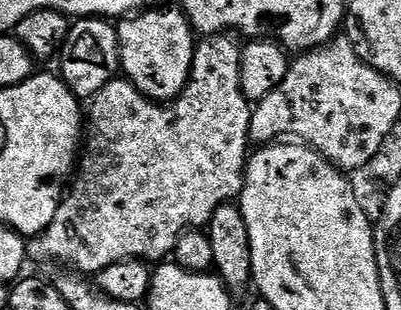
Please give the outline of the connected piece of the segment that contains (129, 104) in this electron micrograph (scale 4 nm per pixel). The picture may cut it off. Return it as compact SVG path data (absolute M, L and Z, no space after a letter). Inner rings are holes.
M228 33L202 37L196 43L193 51L193 72L189 76L189 82L185 85L183 93L173 99L171 104L154 102L143 92L139 92L139 88L135 88L135 84L131 84L124 76L114 78L98 94L93 95L91 99L93 107L90 110L88 107L87 110L87 133L83 138L83 153L80 155L75 177L72 179L67 193L62 197L60 208L55 212L55 220L51 220L49 227L36 239L39 257L50 258L53 262L61 262L57 264L65 268L72 268L86 276L96 276L101 273L103 268L111 268L111 264L119 264L132 258L157 264L168 259L176 251L179 240L184 236L186 230L208 227L210 220L213 219L215 212L221 205L227 205L240 199L241 190L245 187L247 155L251 150L249 129L251 128L253 106L241 87L241 51L243 46L240 41L237 43L236 40L238 41L236 37L230 36Z

